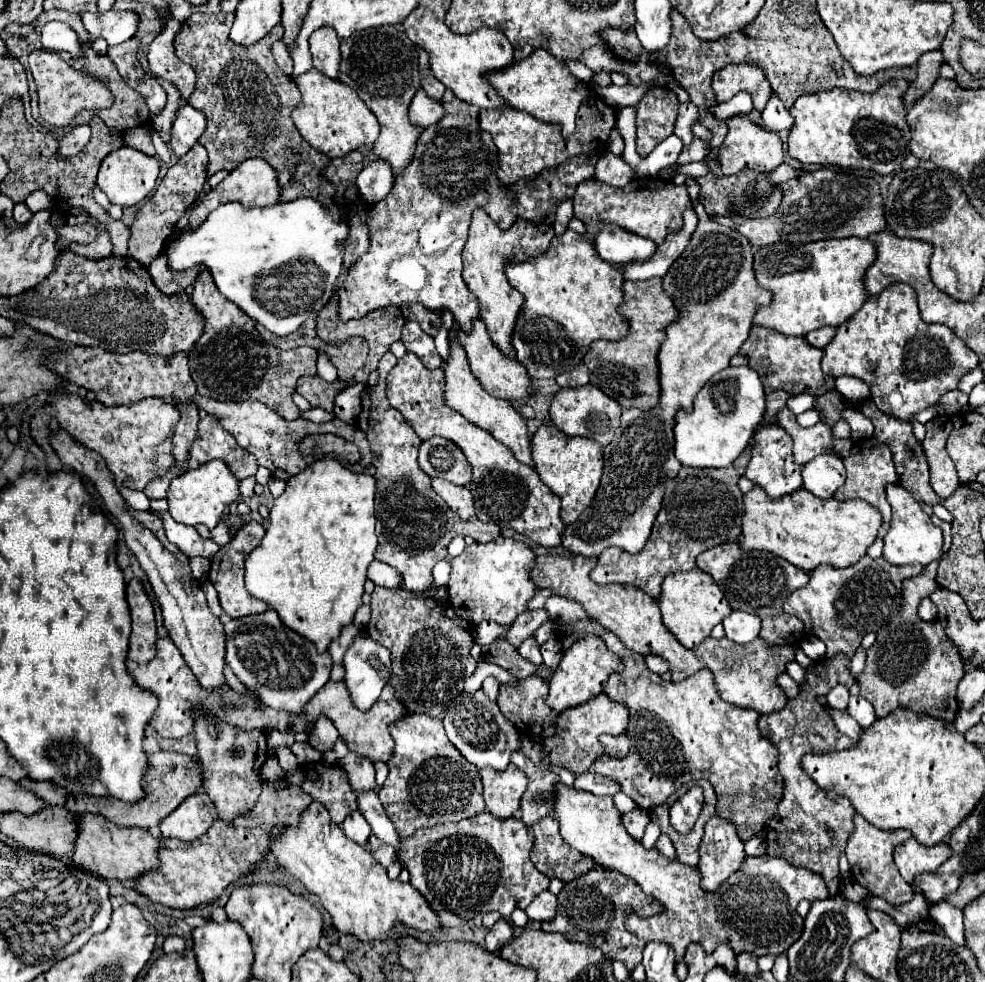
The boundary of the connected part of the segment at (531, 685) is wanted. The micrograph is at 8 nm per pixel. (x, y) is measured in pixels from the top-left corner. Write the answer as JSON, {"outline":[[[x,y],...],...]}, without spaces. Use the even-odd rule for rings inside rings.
{"outline":[[[540,676],[518,680],[518,686],[500,686],[498,706],[502,714],[516,724],[520,732],[540,730],[544,724],[554,724],[556,710],[546,706],[548,684]]]}

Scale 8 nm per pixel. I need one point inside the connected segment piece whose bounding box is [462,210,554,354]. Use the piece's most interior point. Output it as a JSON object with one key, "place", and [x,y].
{"place":[488,250]}

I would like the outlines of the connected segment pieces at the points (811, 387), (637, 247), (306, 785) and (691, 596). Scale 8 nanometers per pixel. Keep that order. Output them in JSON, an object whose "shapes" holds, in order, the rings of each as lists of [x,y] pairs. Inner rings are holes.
{"shapes":[[[[752,326],[750,336],[742,344],[742,350],[738,350],[738,354],[748,358],[748,366],[758,372],[766,394],[774,390],[788,390],[792,394],[822,396],[828,390],[834,390],[834,380],[820,368],[822,350],[810,346],[802,336],[784,336],[772,328]]],[[[602,224],[600,234],[594,238],[594,242],[598,254],[614,266],[624,266],[630,262],[646,262],[656,252],[654,242],[628,230],[620,230],[614,224]]],[[[324,760],[302,766],[302,788],[318,802],[322,802],[336,826],[356,810],[356,796],[348,784],[346,772],[338,766],[326,766]]],[[[700,570],[678,572],[678,574],[666,576],[658,604],[660,604],[662,620],[664,620],[666,628],[678,638],[678,642],[684,648],[700,646],[704,642],[704,638],[710,636],[712,628],[716,624],[720,624],[722,618],[726,618],[726,614],[732,612],[722,590],[714,584],[714,580],[706,572],[700,572]]]]}

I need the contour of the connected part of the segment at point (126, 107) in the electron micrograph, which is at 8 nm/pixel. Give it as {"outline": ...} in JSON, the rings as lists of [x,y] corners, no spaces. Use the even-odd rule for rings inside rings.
{"outline":[[[118,74],[118,82],[114,86],[110,86],[112,92],[116,92],[116,106],[112,108],[106,108],[106,110],[86,110],[86,112],[80,112],[76,116],[76,124],[88,124],[90,118],[96,114],[100,116],[108,128],[116,128],[116,130],[130,130],[130,128],[136,128],[142,124],[148,122],[150,118],[150,110],[142,98],[142,94],[134,92],[124,80],[122,76]]]}

